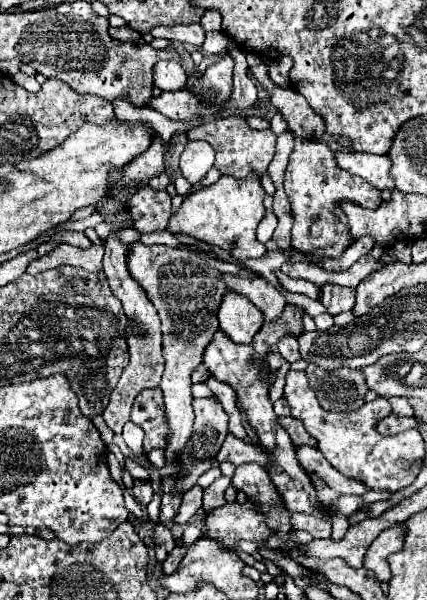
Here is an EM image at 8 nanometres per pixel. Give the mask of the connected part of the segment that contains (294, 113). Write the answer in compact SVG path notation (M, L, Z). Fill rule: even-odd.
M261 63L257 67L251 67L251 73L259 81L263 91L269 95L271 103L279 109L279 113L283 115L283 119L287 121L289 129L295 135L311 139L311 137L321 137L325 133L323 121L319 119L319 115L315 115L315 111L309 107L303 95L299 95L295 89L283 89L275 85L269 77L267 65Z

